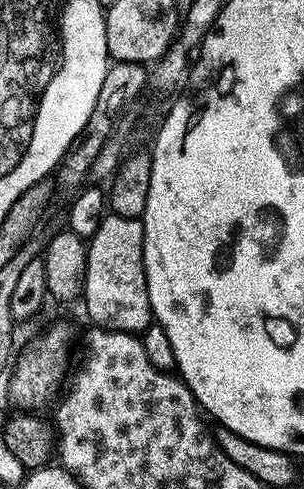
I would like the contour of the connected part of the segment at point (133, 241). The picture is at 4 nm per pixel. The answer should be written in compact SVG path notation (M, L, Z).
M103 215L96 234L89 237L86 245L85 300L91 325L113 332L142 334L152 324L141 219Z

